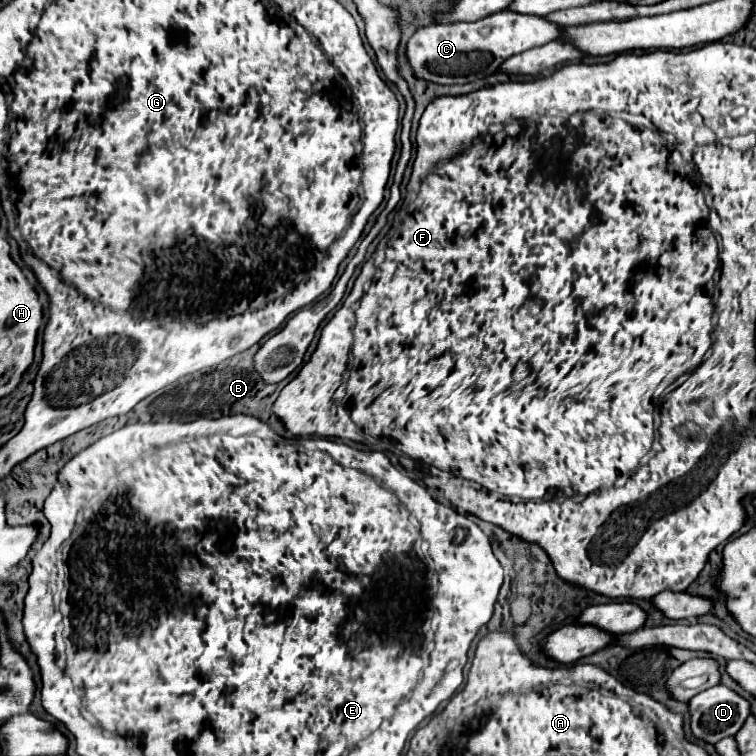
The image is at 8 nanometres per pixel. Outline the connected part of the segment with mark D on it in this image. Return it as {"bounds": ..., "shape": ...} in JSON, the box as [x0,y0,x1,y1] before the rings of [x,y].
{"bounds":[688,686,750,744],"shape":[[[714,686],[714,688],[708,688],[700,694],[696,694],[690,702],[688,702],[688,710],[690,710],[690,730],[692,730],[692,736],[696,740],[702,740],[702,742],[708,742],[708,744],[716,744],[718,740],[726,738],[726,736],[734,736],[744,720],[748,718],[750,714],[750,704],[738,696],[736,692],[728,690],[726,686]]]}

